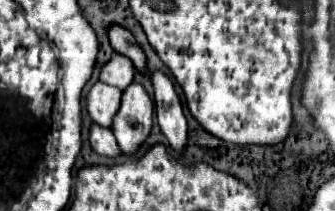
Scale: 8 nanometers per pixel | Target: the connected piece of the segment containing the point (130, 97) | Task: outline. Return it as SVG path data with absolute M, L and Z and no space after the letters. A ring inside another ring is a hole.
M131 82L121 96L121 106L113 116L113 134L123 152L135 152L151 132L153 102L139 82Z

